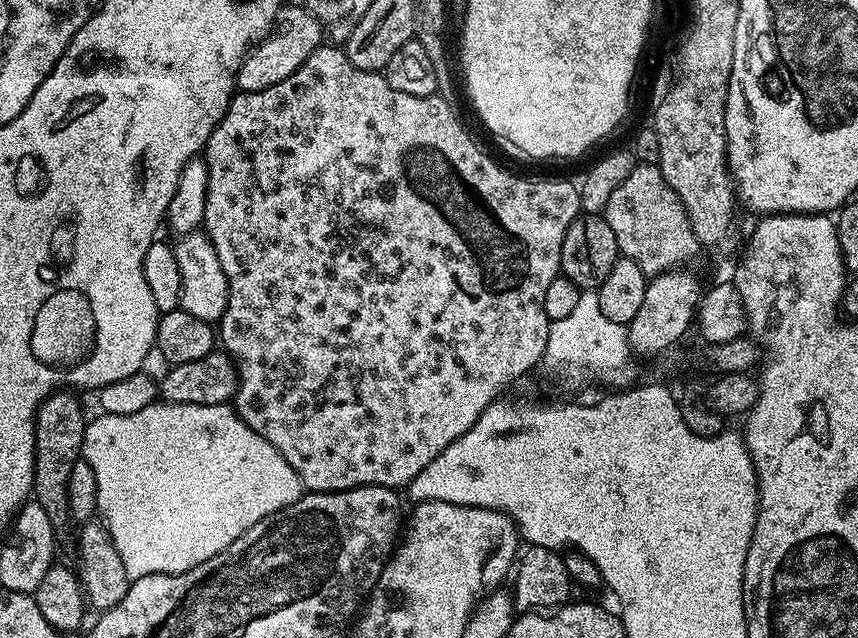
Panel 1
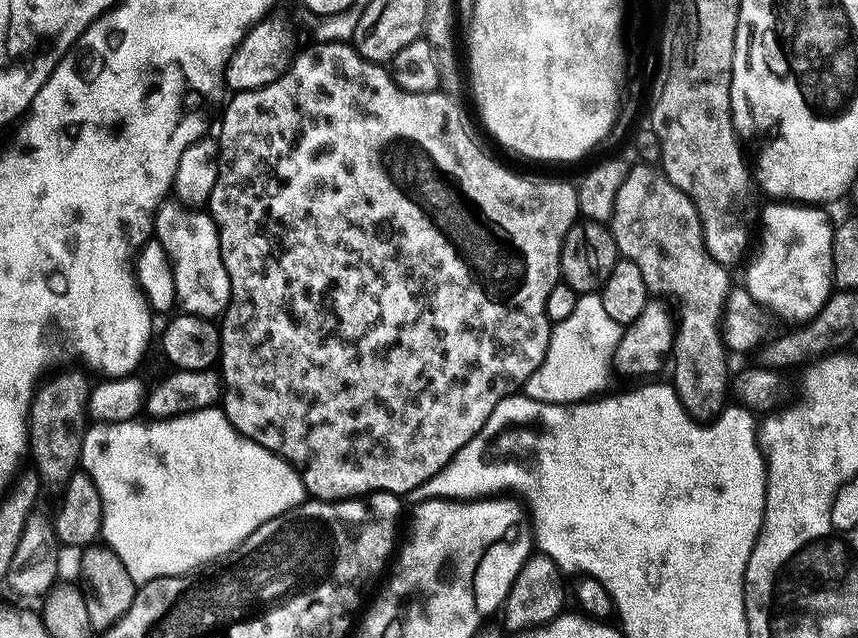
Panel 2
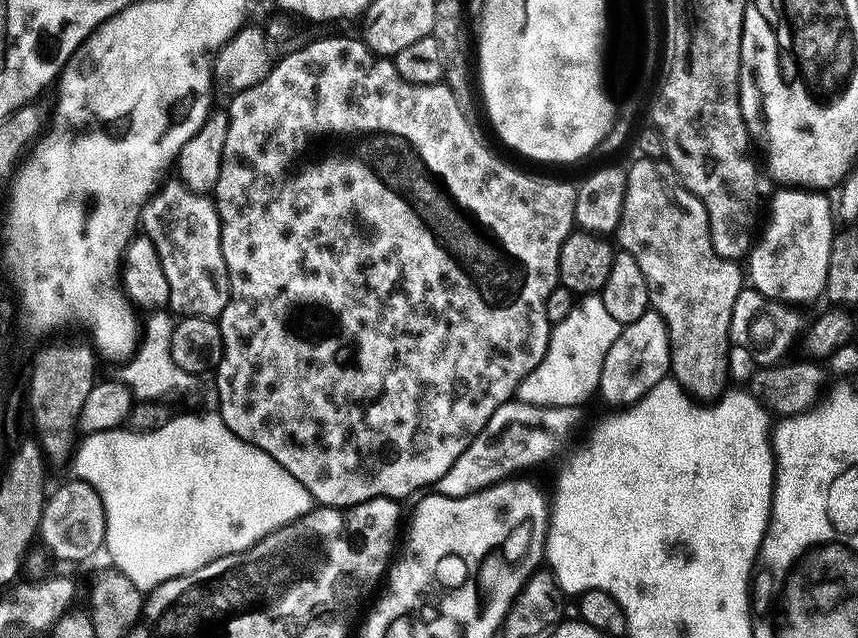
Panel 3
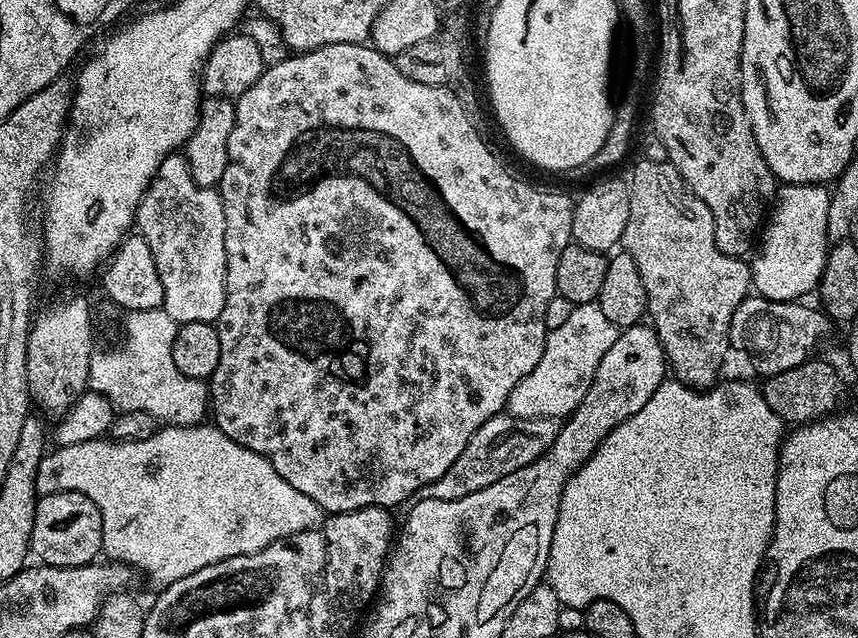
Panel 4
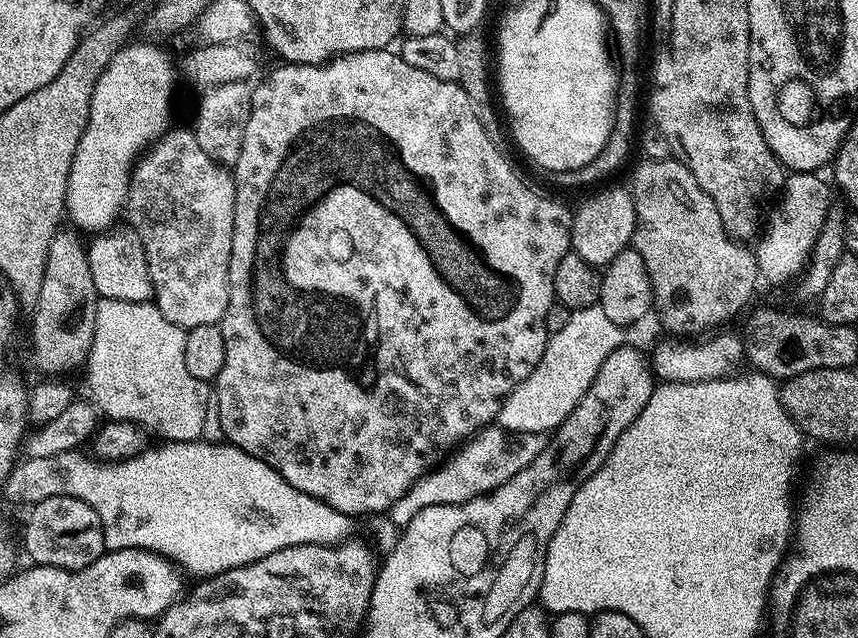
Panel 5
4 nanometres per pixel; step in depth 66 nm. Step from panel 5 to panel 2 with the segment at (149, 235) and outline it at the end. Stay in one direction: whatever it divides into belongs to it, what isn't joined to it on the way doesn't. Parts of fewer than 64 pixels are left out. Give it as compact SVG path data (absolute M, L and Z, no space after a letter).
M165 199L156 209L154 239L166 250L172 263L177 305L189 316L223 317L232 297L230 274L226 274L222 262L216 223L207 211L193 210L175 199Z

